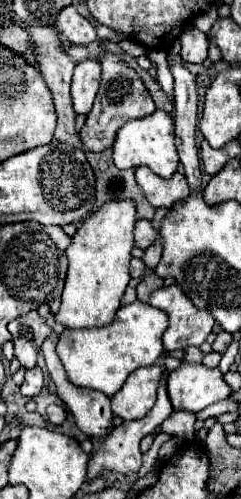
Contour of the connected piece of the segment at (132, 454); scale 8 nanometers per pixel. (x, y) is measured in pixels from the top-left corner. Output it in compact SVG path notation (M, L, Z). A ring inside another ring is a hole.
M163 375L161 379L161 385L157 389L157 401L155 401L155 407L143 417L143 419L137 419L137 421L129 421L127 425L123 423L121 427L115 427L115 431L111 435L107 435L107 441L101 443L99 451L89 459L89 467L87 467L87 479L95 479L99 477L105 469L113 469L117 473L123 473L123 475L131 475L131 473L137 473L141 469L141 451L139 451L139 443L145 435L149 435L155 427L159 427L171 413L173 413L173 407L171 407L171 401L169 401L169 395L167 395L167 375Z

